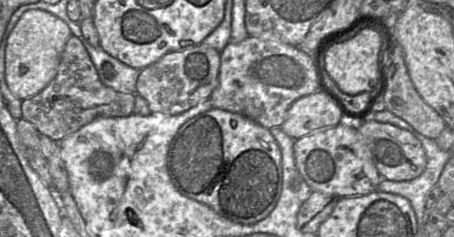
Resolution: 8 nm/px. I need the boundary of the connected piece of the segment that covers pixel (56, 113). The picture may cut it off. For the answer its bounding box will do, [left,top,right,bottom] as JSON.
[22,36,135,142]

